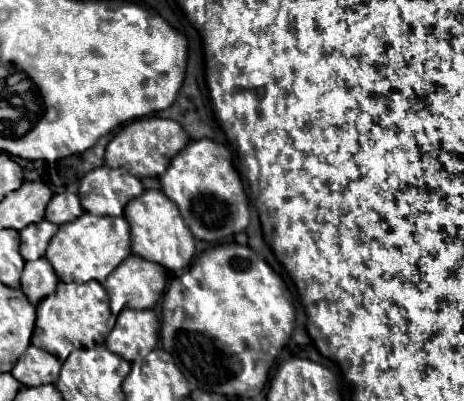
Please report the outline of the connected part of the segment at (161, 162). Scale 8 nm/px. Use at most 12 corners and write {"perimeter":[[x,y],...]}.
{"perimeter":[[166,118],[126,124],[104,162],[136,178],[162,176],[188,144]]}

